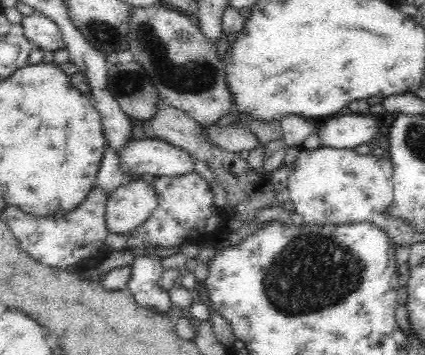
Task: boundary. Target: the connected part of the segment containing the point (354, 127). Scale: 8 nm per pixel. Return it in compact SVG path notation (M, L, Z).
M345 115L325 119L316 134L326 147L354 149L368 144L380 130L380 122L374 116Z

